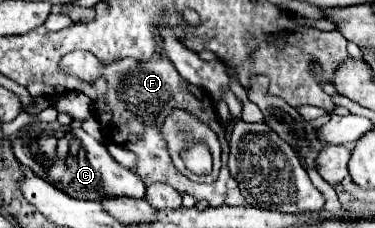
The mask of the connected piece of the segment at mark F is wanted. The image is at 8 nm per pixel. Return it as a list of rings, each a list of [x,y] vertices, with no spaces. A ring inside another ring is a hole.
[[[73,51],[61,59],[61,69],[65,73],[77,75],[87,83],[95,83],[101,77],[107,81],[107,93],[103,99],[93,101],[93,113],[101,125],[101,131],[109,141],[135,153],[137,163],[135,167],[131,167],[131,171],[137,173],[145,185],[157,181],[169,183],[173,189],[181,193],[189,193],[197,201],[199,199],[209,201],[211,207],[223,205],[229,169],[221,169],[217,181],[213,183],[193,183],[173,167],[173,161],[169,157],[167,141],[161,135],[161,123],[165,121],[165,113],[171,113],[173,109],[183,109],[187,113],[193,113],[201,123],[209,125],[211,131],[221,141],[225,141],[225,125],[217,117],[215,101],[211,99],[211,95],[205,89],[185,81],[167,57],[161,59],[161,55],[153,55],[149,61],[125,57],[125,59],[115,59],[107,65],[101,63],[97,57],[93,57],[89,51]]]

